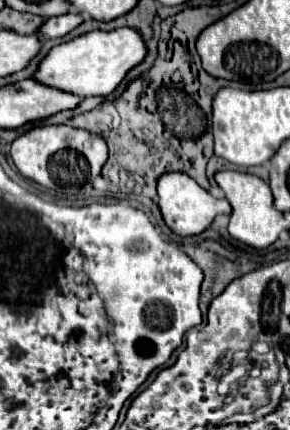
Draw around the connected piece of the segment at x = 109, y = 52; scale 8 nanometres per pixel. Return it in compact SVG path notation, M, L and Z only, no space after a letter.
M118 28L112 32L94 30L82 36L76 36L70 42L62 42L54 46L38 64L32 78L36 82L42 82L44 86L78 94L80 98L108 96L124 80L126 72L142 62L144 54L146 54L144 40L132 28Z

